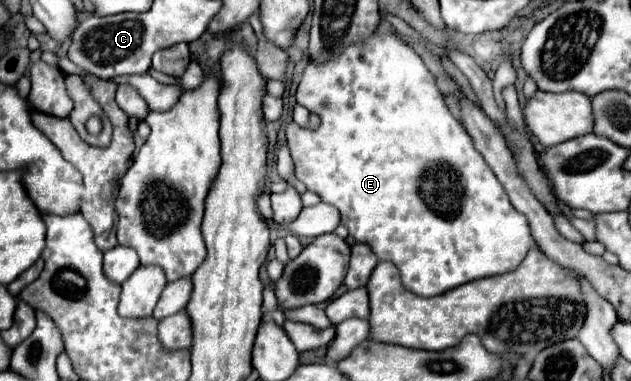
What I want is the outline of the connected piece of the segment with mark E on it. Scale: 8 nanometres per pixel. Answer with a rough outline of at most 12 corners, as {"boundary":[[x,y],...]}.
{"boundary":[[373,32],[295,96],[295,176],[419,296],[527,218],[423,60]]}

